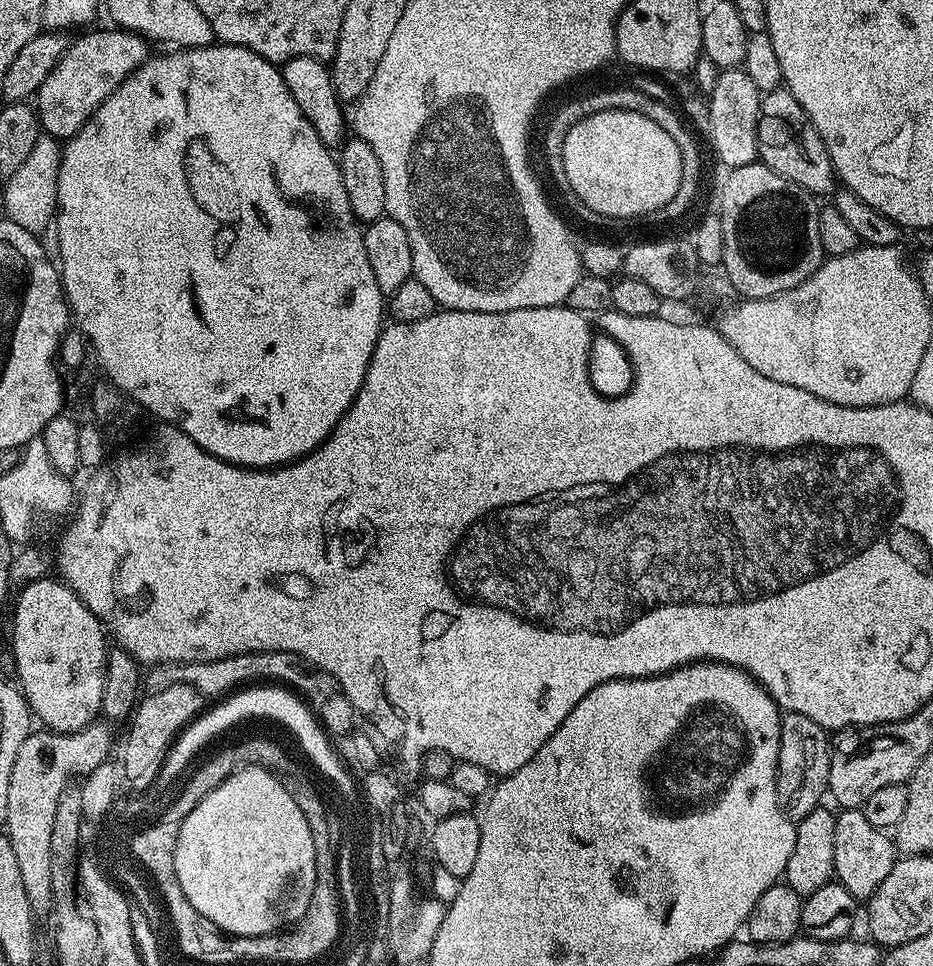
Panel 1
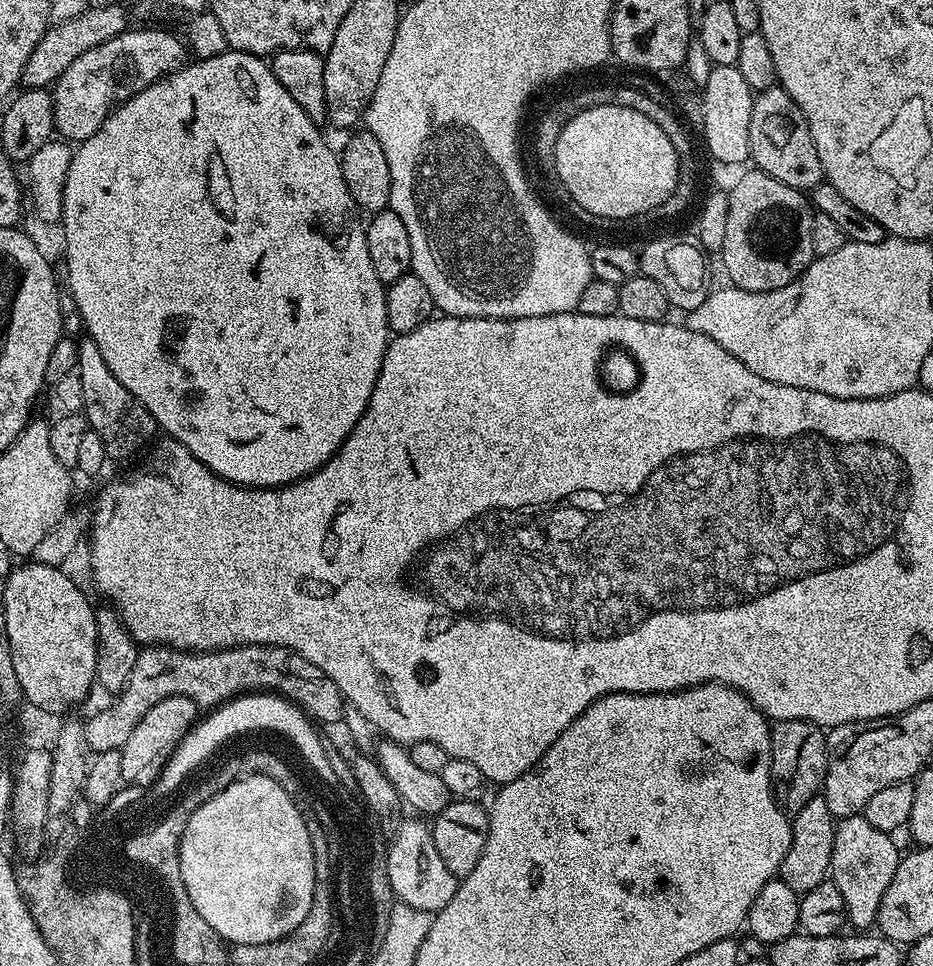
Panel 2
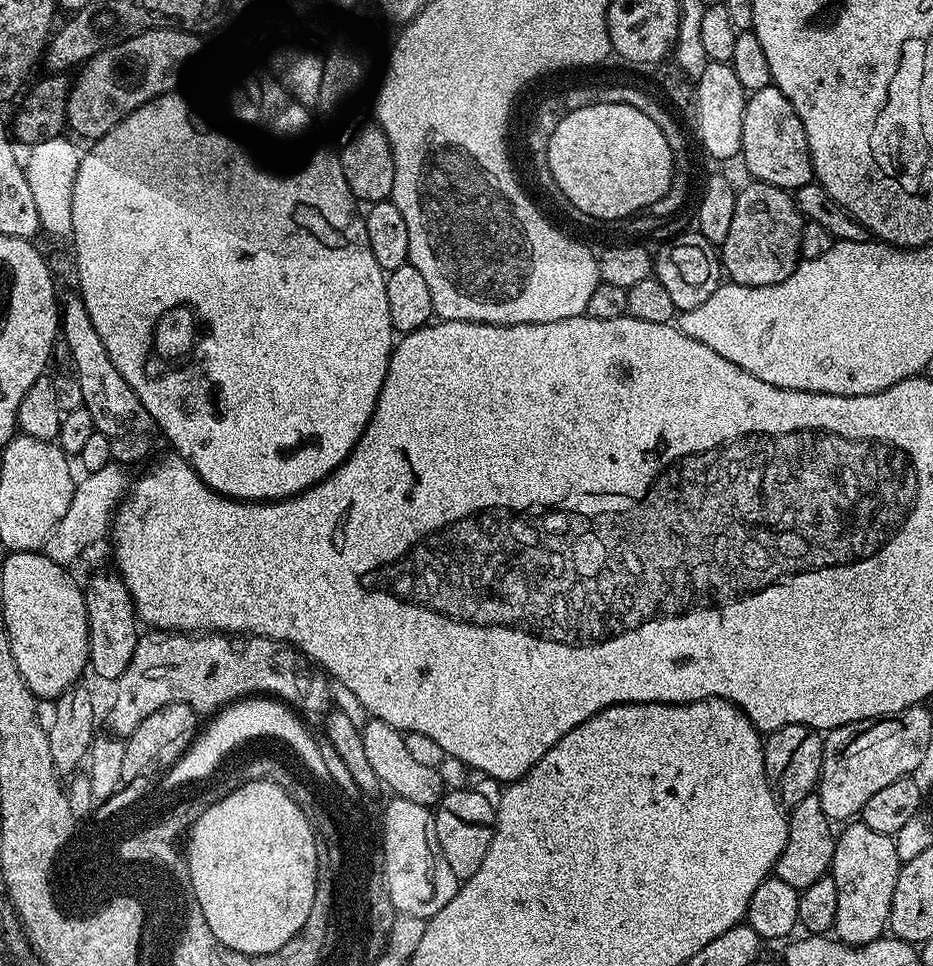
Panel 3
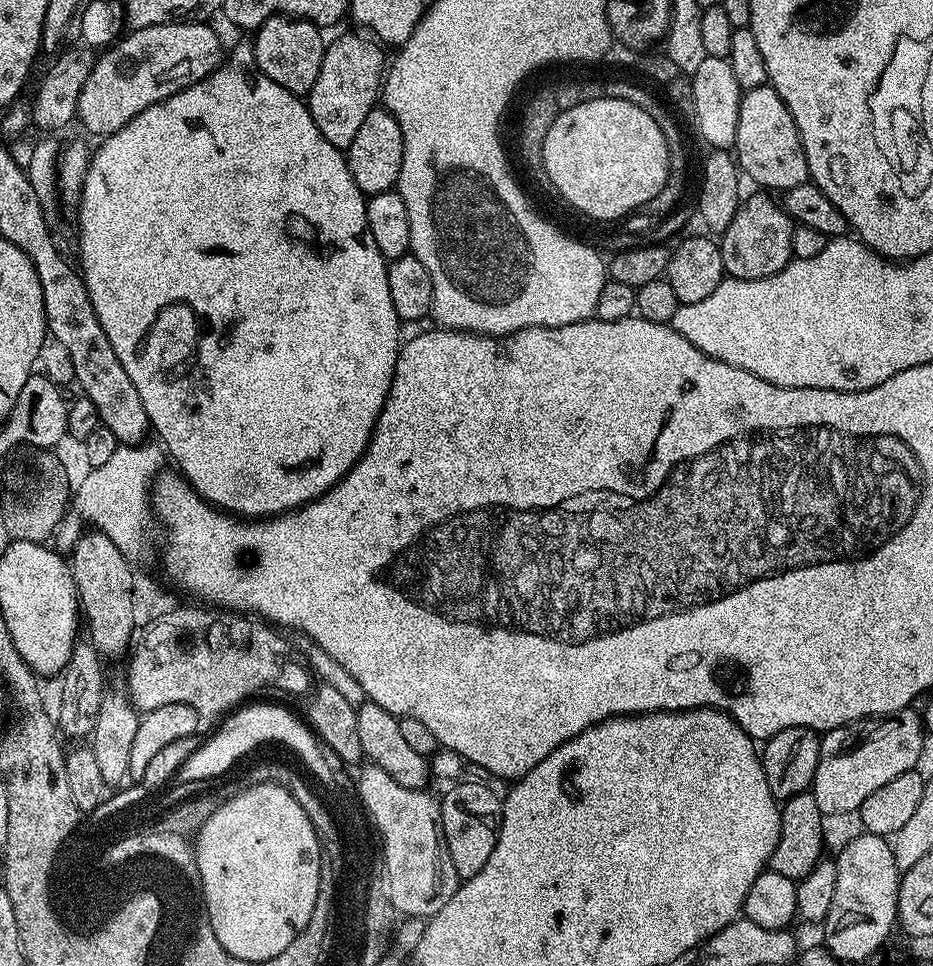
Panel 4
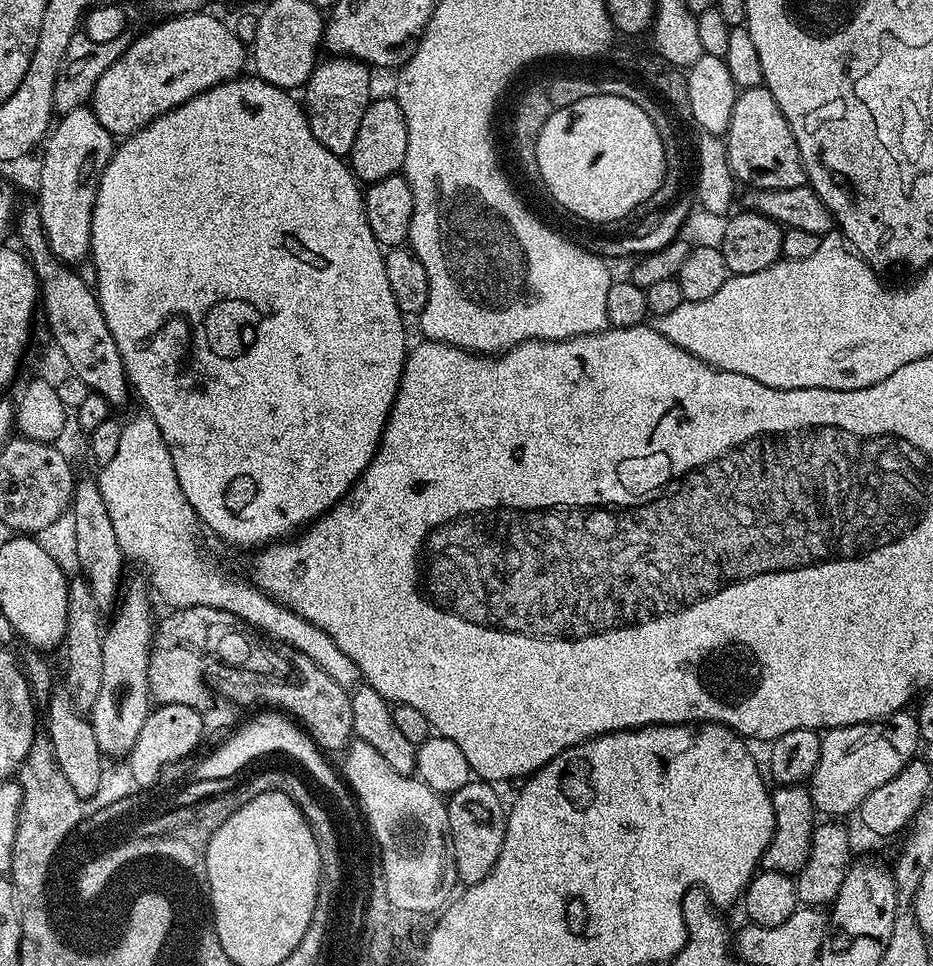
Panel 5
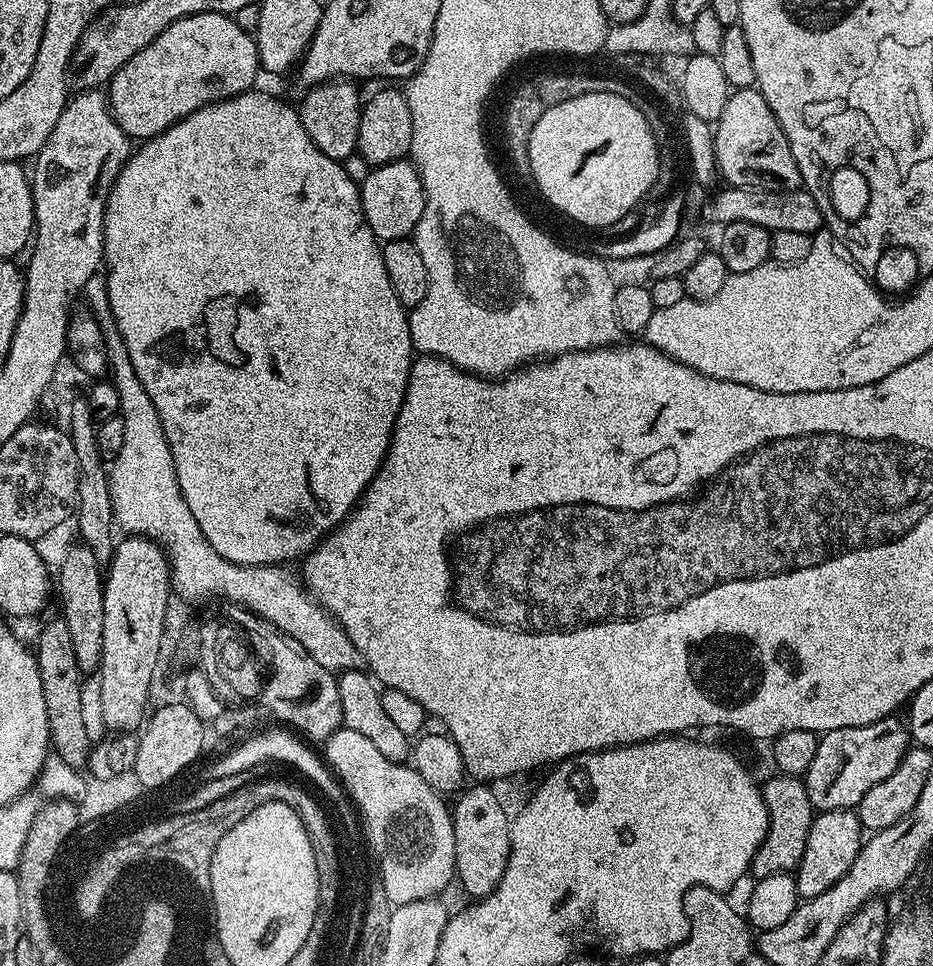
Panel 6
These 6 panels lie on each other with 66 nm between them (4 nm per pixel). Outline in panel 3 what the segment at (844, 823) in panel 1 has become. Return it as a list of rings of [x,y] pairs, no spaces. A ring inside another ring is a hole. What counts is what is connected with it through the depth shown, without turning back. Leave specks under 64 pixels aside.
[[[852,822],[841,827],[836,837],[836,849],[830,875],[838,886],[838,914],[834,936],[846,944],[866,944],[885,935],[888,928],[890,902],[894,898],[894,886],[898,886],[901,861],[896,841],[878,830],[870,830],[862,822]]]

